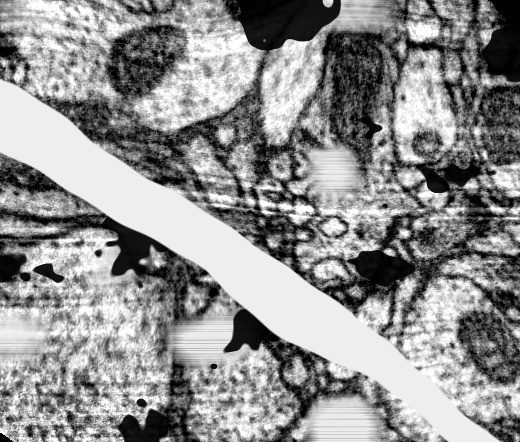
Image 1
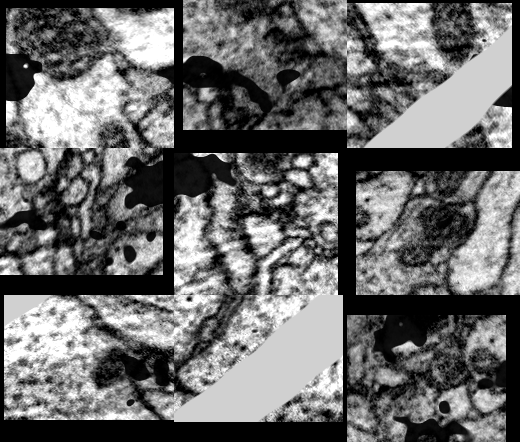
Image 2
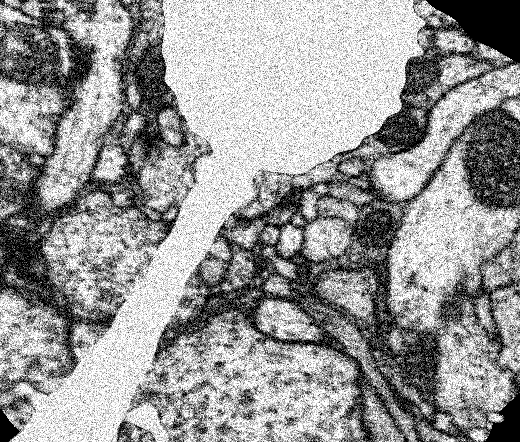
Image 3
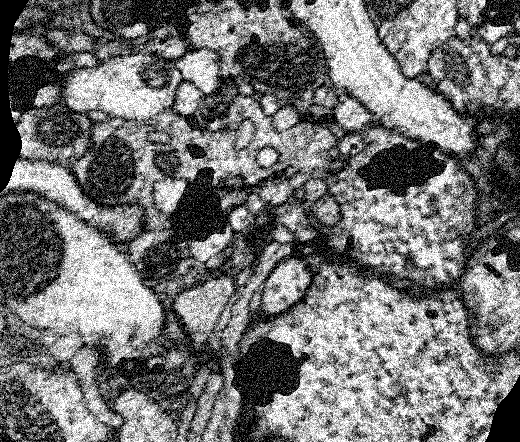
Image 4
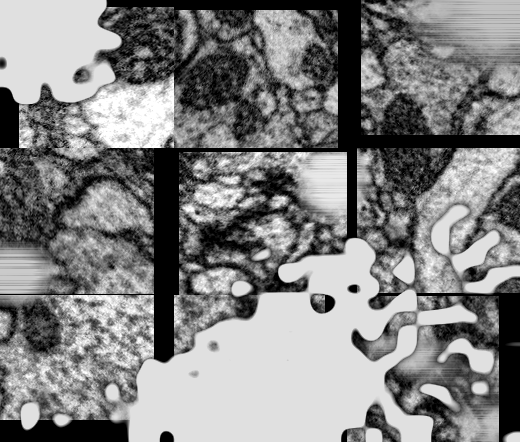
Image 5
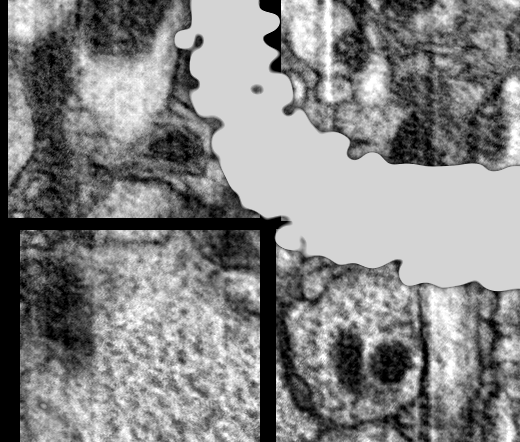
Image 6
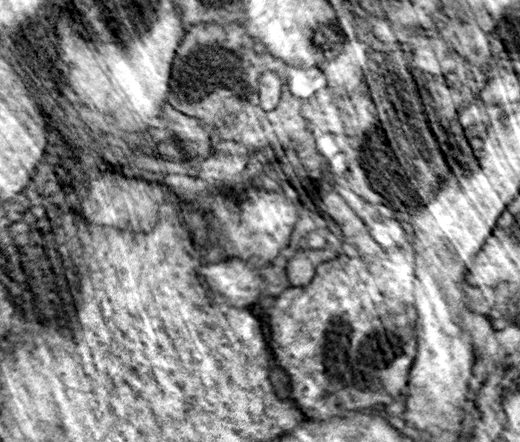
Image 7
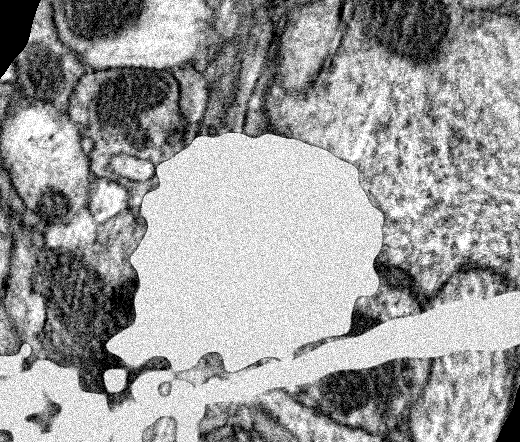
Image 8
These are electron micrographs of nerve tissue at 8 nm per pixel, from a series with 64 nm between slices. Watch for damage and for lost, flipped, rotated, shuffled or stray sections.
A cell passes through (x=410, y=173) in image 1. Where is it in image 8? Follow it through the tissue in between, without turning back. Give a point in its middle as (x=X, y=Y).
(x=106, y=199)

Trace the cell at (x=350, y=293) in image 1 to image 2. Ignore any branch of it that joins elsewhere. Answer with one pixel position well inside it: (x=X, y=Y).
(x=291, y=230)

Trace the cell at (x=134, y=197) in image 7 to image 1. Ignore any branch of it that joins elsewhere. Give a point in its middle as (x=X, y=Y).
(x=216, y=181)

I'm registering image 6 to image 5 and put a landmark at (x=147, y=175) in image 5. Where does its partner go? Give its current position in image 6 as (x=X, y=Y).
(x=186, y=166)

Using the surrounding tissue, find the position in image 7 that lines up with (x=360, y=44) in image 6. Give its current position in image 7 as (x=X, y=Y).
(x=336, y=36)

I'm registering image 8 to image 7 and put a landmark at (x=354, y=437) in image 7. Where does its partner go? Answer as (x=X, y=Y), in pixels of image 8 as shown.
(x=432, y=412)

